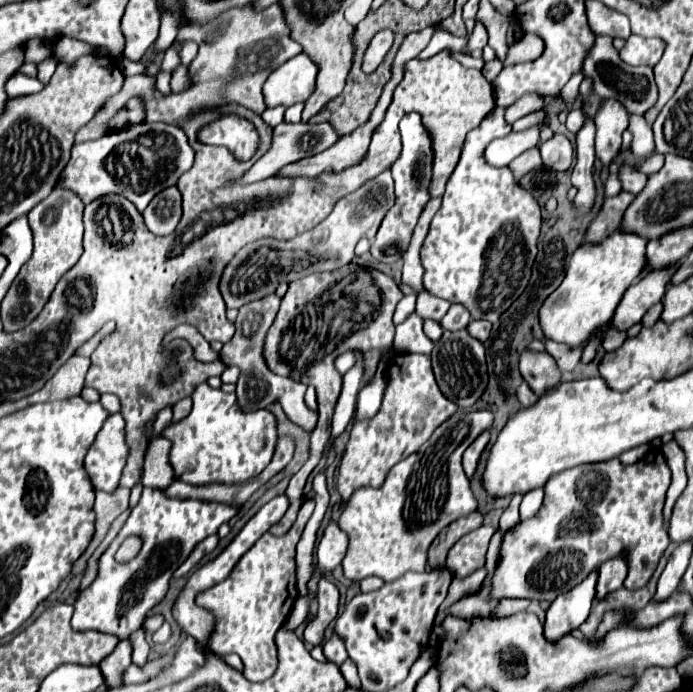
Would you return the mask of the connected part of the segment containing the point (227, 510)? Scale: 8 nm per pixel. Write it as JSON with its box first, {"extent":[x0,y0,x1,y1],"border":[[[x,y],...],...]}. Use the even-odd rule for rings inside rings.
{"extent":[72,489,238,639],"border":[[[144,489],[138,505],[132,509],[124,527],[110,543],[106,553],[98,561],[98,575],[88,591],[82,591],[76,599],[76,611],[72,617],[72,627],[76,631],[98,629],[102,633],[114,633],[120,639],[128,639],[130,633],[140,629],[140,621],[154,609],[168,593],[172,573],[186,561],[196,543],[214,535],[218,527],[230,521],[238,513],[236,507],[206,503],[194,499],[168,499],[156,489]],[[128,535],[144,537],[144,545],[134,561],[118,563],[114,553]]]}

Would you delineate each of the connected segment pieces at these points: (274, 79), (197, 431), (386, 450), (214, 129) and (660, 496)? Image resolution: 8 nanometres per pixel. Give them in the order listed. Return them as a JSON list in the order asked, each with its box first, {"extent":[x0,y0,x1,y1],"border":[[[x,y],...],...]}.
[{"extent":[262,53,318,107],"border":[[[306,53],[288,59],[282,67],[270,73],[262,87],[266,107],[290,107],[294,103],[304,103],[314,91],[316,73],[318,67]]]},{"extent":[160,383,278,485],"border":[[[208,383],[196,387],[192,411],[186,419],[170,423],[160,437],[172,443],[170,447],[170,465],[174,477],[188,485],[240,485],[260,475],[270,463],[276,441],[278,441],[278,423],[274,413],[268,409],[244,411],[240,409],[234,393],[224,393],[212,389]]]},{"extent":[338,353,458,501],"border":[[[394,353],[388,367],[388,385],[384,391],[380,411],[368,419],[352,425],[350,441],[346,445],[340,471],[338,491],[344,501],[360,487],[380,487],[388,471],[416,453],[436,431],[436,427],[458,411],[454,401],[448,401],[436,385],[430,357],[418,353]]]},{"extent":[200,115,258,161],"border":[[[226,115],[200,131],[200,141],[228,147],[238,159],[246,161],[254,155],[258,133],[252,123],[238,115]]]},{"extent":[492,449,670,601],"border":[[[650,449],[640,461],[632,463],[632,465],[624,465],[622,461],[618,461],[616,457],[612,461],[600,461],[600,463],[592,463],[592,465],[578,465],[576,469],[568,469],[564,473],[558,473],[556,477],[550,477],[548,479],[548,485],[544,485],[544,505],[542,509],[538,511],[536,517],[532,519],[526,519],[526,521],[520,521],[514,529],[510,529],[506,535],[504,535],[504,541],[502,541],[502,549],[500,549],[500,561],[498,561],[498,567],[496,567],[496,575],[494,575],[494,581],[492,581],[492,595],[502,599],[502,597],[526,597],[526,599],[538,599],[538,601],[554,601],[560,593],[566,593],[568,589],[576,587],[580,581],[584,581],[584,577],[588,577],[588,573],[592,573],[594,569],[600,567],[600,563],[608,561],[608,557],[616,557],[616,553],[628,553],[628,575],[626,575],[626,581],[624,581],[624,587],[626,589],[640,589],[648,583],[648,579],[652,577],[660,557],[664,555],[670,539],[668,539],[668,533],[662,525],[662,507],[664,507],[664,499],[666,499],[666,489],[670,485],[670,469],[666,465],[666,459],[664,459],[664,453],[658,451],[658,449]]]}]

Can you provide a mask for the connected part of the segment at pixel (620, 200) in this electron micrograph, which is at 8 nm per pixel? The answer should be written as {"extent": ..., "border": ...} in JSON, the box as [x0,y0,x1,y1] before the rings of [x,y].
{"extent":[582,191,634,245],"border":[[[622,191],[618,197],[606,199],[602,209],[596,213],[592,223],[588,225],[584,239],[582,239],[582,245],[598,243],[598,241],[604,241],[604,237],[610,237],[618,229],[620,217],[632,199],[634,199],[634,195],[626,193],[626,191]]]}

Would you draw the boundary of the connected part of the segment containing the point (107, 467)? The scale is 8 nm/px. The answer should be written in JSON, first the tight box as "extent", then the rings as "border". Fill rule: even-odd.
{"extent":[84,413,128,491],"border":[[[114,413],[104,421],[92,449],[88,449],[84,467],[96,489],[112,491],[118,487],[120,473],[126,465],[128,445],[124,441],[124,419]]]}

